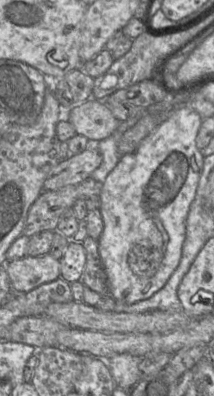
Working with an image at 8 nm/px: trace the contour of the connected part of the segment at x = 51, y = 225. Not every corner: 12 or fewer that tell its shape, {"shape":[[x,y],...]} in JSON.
{"shape":[[92,178],[43,191],[31,205],[22,234],[56,231],[78,199],[99,199]]}

